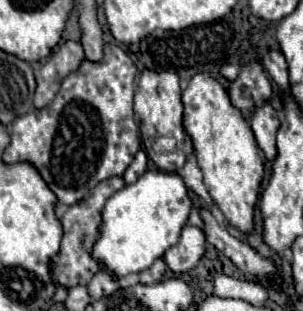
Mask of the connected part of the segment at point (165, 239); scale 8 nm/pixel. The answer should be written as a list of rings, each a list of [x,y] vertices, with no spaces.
[[[145,172],[143,176],[139,176],[135,184],[129,184],[123,190],[115,192],[103,206],[103,212],[101,212],[103,222],[99,228],[99,238],[93,246],[93,258],[99,262],[103,270],[107,270],[113,276],[113,280],[147,270],[157,258],[163,256],[163,252],[169,246],[173,246],[179,240],[181,228],[185,226],[187,216],[189,216],[189,208],[191,208],[191,200],[187,196],[187,188],[179,174]]]

